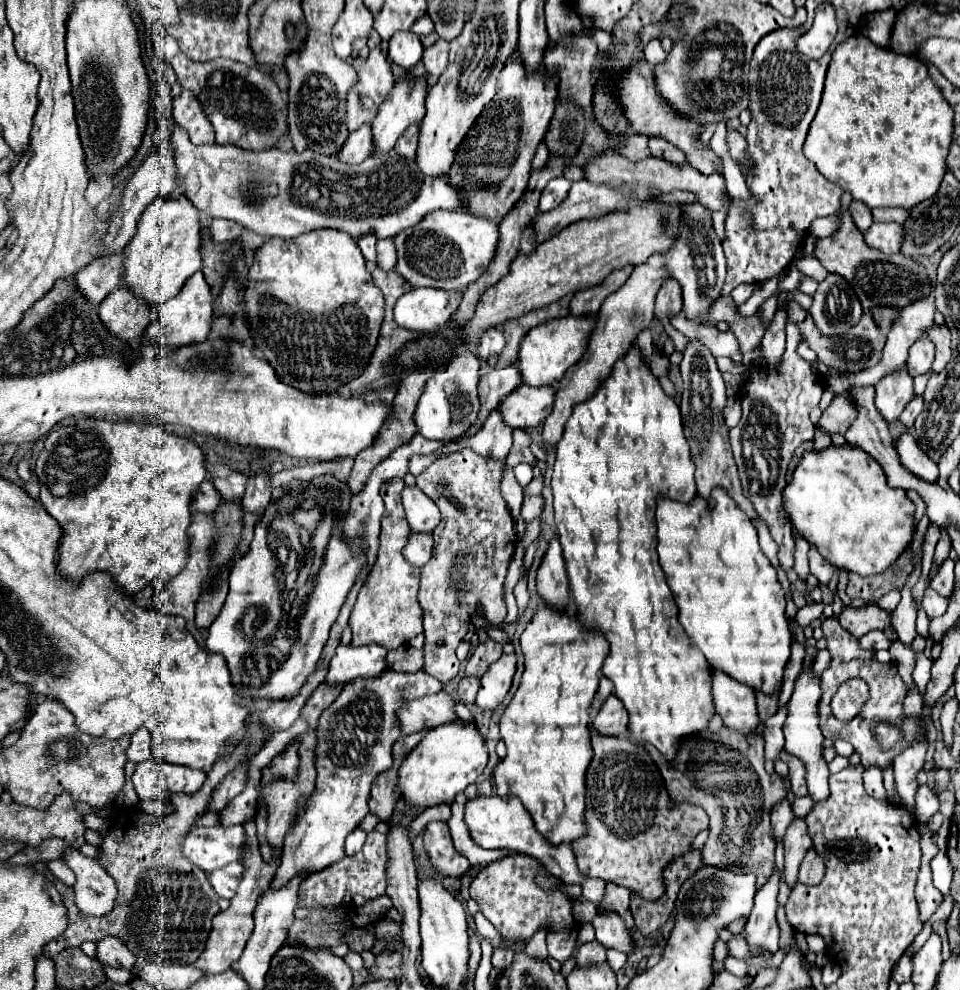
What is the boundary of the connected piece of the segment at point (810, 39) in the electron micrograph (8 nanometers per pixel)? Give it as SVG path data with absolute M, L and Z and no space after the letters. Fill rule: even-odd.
M821 5L821 9L817 9L815 13L813 27L797 39L797 49L811 59L821 59L829 49L835 33L837 33L837 21L833 7Z

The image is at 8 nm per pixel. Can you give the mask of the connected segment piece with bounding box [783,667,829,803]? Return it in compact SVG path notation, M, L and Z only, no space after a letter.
M813 667L801 669L801 673L795 679L795 689L793 689L791 701L787 705L787 719L783 725L783 735L785 735L785 749L791 755L795 755L797 759L801 759L807 769L805 781L807 781L809 797L813 799L813 803L819 803L825 797L829 797L829 783L827 783L829 769L827 769L827 761L823 759L823 733L819 729L819 711L817 711L819 701L821 701L819 675L813 671Z

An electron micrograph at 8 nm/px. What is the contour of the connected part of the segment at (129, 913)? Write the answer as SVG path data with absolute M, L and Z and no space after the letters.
M247 739L225 759L217 761L207 775L203 787L193 795L171 797L175 805L175 813L165 815L163 821L151 825L149 815L139 809L121 809L115 817L113 827L107 831L99 831L103 843L99 845L97 861L101 867L117 881L117 899L113 911L103 917L85 917L73 905L73 887L61 883L59 879L51 879L57 891L63 897L67 907L67 929L51 939L43 953L53 957L59 949L79 947L83 941L101 941L107 935L113 935L127 943L135 957L147 959L149 963L177 963L191 965L199 959L205 949L205 941L209 937L211 919L219 913L219 897L213 893L213 887L207 881L207 873L189 865L185 857L181 857L181 837L193 827L195 819L205 813L205 805L209 805L209 793L215 785L233 771L237 761L245 761L245 753L249 753Z

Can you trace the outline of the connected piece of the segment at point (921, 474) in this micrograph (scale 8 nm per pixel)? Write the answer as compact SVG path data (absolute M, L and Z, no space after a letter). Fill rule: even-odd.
M905 431L901 435L901 439L897 441L897 453L901 463L919 479L927 481L927 483L935 483L939 479L939 469L937 463L933 463L915 443L915 439Z

